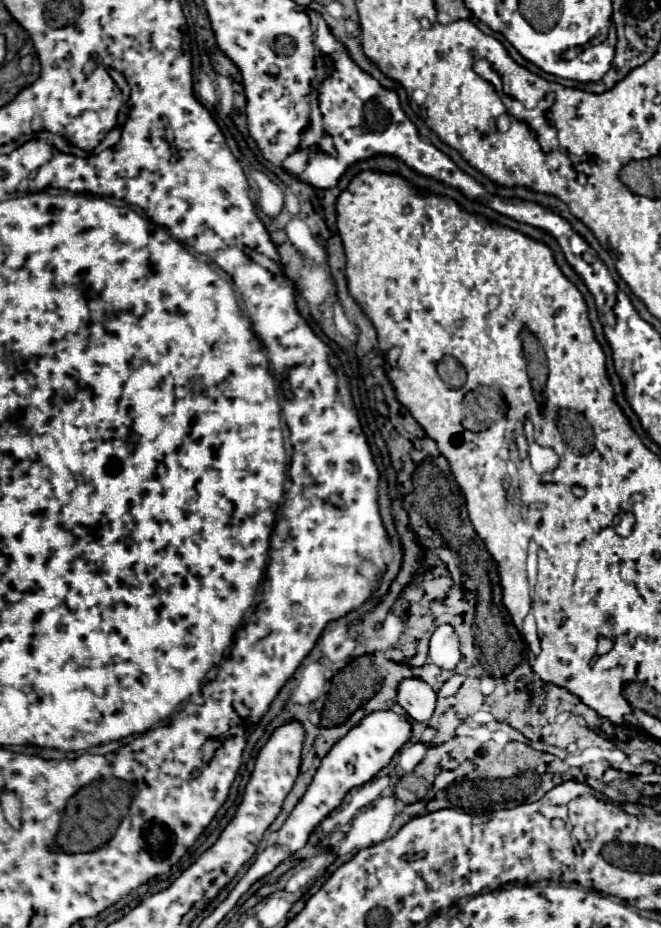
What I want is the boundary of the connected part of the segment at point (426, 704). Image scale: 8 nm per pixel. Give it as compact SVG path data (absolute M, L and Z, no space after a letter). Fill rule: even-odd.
M406 678L398 686L398 704L418 722L428 722L436 708L436 692L420 678Z

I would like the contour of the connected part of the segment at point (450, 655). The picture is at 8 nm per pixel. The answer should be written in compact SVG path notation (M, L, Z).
M442 624L434 630L432 636L448 636L448 644L444 642L432 642L430 644L430 658L440 668L456 668L460 662L460 642L450 624Z

